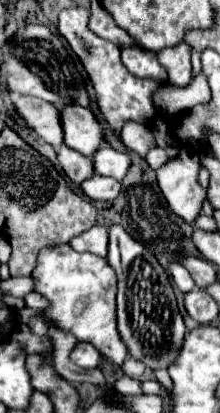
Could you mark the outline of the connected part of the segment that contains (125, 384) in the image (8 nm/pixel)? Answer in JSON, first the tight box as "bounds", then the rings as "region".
{"bounds":[116,376,144,394],"region":[[[124,376],[116,382],[116,390],[120,394],[144,394],[142,380],[134,380],[134,378],[128,378],[128,376]]]}

